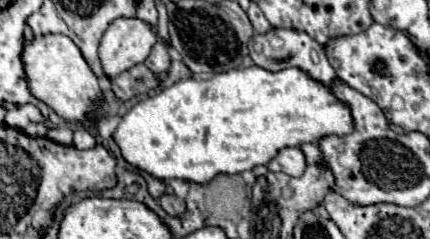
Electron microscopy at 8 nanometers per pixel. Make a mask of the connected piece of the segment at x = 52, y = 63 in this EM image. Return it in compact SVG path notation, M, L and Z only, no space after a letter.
M46 35L24 41L22 65L26 71L28 87L32 95L52 107L66 121L84 121L100 99L98 79L84 61L80 49L66 35Z

